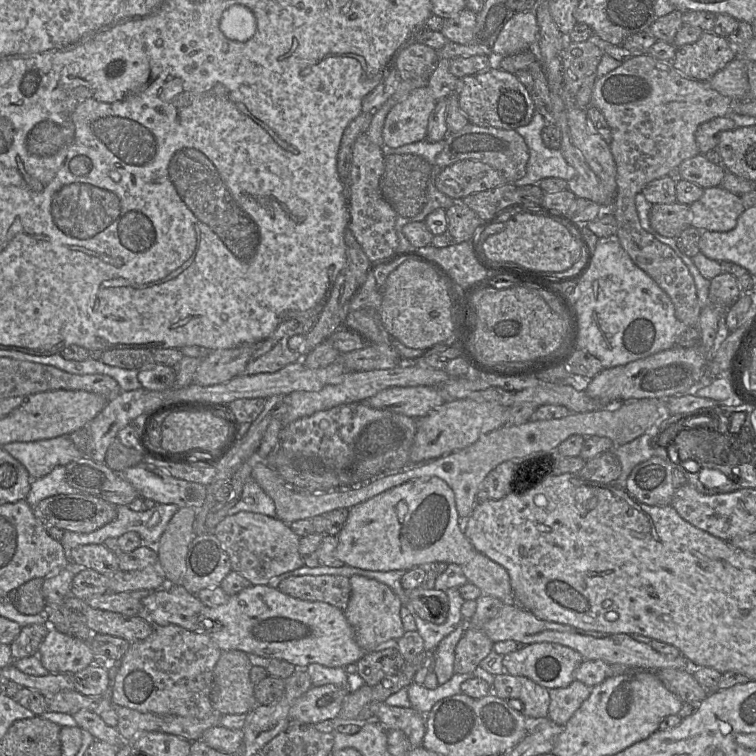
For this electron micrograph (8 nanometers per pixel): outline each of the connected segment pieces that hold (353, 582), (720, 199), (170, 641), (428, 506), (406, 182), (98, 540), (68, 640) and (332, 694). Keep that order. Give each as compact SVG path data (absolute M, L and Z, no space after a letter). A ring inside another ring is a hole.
M360 575L351 576L349 582L351 596L344 614L354 631L359 647L369 652L401 638L406 632L400 615L402 603L393 590L384 583Z
M716 186L703 188L702 196L689 205L691 226L707 230L725 232L732 230L738 217L746 209L739 195Z
M178 625L156 626L146 639L130 642L127 652L119 661L119 669L110 691L110 700L115 705L143 713L208 717L215 713L210 693L213 670L221 653L207 633L190 631Z
M421 477L383 492L349 509L348 519L337 535L335 556L346 566L371 571L410 570L433 562L457 564L468 582L477 586L482 594L499 600L513 601L507 570L477 551L464 534L465 520L458 515L455 496L445 481L438 477Z
M384 153L384 171L380 179L380 190L384 199L397 215L411 218L418 215L428 199L428 187L431 177L437 177L442 169L412 154Z
M156 504L145 511L134 511L119 505L113 521L90 533L64 531L61 543L68 551L79 545L103 544L107 538L119 538L133 531L141 536L143 545L156 550L167 524L179 509L175 504Z
M50 628L37 656L50 674L74 674L95 662L88 641Z
M334 684L312 686L292 705L289 719L313 725L336 718L349 691Z

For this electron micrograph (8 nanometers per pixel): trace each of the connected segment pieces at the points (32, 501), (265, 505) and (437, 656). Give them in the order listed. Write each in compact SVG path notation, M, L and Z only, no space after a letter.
M57 466L49 474L33 479L25 501L32 507L50 496L79 493L78 489L68 484L65 467Z
M252 477L246 480L240 500L228 510L228 515L239 512L258 513L269 517L276 516L275 503Z
M465 620L449 635L447 635L432 652L433 669L439 685L446 683L455 674L455 649L465 631Z

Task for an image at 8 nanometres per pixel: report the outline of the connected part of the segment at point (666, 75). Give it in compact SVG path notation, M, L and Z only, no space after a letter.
M648 54L631 56L614 70L597 78L591 95L591 105L602 112L611 131L609 148L617 170L617 190L612 202L612 213L617 221L616 237L631 260L669 296L676 318L689 327L697 327L701 311L694 279L673 249L642 228L635 197L649 182L674 174L684 160L699 154L695 140L698 126L716 117L730 117L734 103L731 98L714 90L708 81L687 78L674 68L671 60L653 58Z

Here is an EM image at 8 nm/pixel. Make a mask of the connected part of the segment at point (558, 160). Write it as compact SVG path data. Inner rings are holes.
M535 112L529 124L514 129L524 138L529 150L526 174L514 182L516 187L536 184L544 178L556 177L568 181L573 177L573 170L561 152L544 145L541 132L545 125L544 117Z

